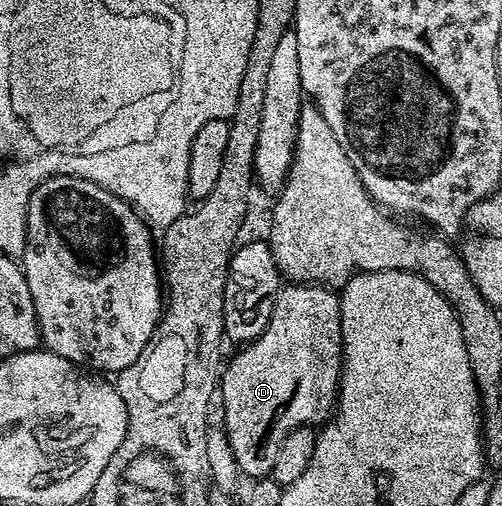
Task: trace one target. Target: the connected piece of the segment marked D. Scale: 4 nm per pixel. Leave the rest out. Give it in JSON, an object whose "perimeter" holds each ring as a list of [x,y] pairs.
{"perimeter":[[[307,283],[285,284],[278,296],[276,296],[274,315],[270,319],[266,331],[262,333],[257,341],[251,341],[251,343],[243,346],[237,353],[240,354],[229,365],[227,362],[226,368],[223,370],[218,382],[218,397],[219,400],[224,400],[224,419],[222,419],[222,426],[228,434],[229,445],[232,448],[234,459],[237,461],[237,467],[240,469],[241,474],[245,478],[248,477],[248,479],[259,479],[271,474],[274,463],[278,459],[278,451],[282,448],[282,439],[286,439],[286,435],[290,435],[290,431],[294,431],[303,425],[319,426],[321,423],[327,422],[334,412],[336,394],[340,392],[340,366],[344,363],[339,296],[333,290],[322,285],[310,285]]]}

